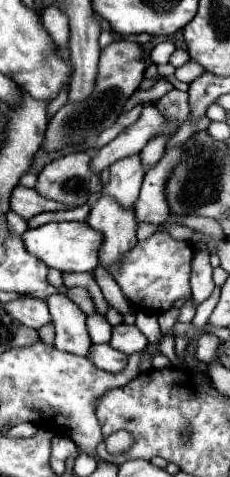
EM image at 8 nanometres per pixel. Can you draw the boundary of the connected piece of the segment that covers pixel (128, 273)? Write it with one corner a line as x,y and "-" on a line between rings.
156,231
145,243
135,245
131,251
133,257
127,257
119,271
113,271
115,281
137,311
139,305
151,311
167,311
173,307
173,301
185,297
189,291
193,251
195,249
189,241
175,241
168,232

